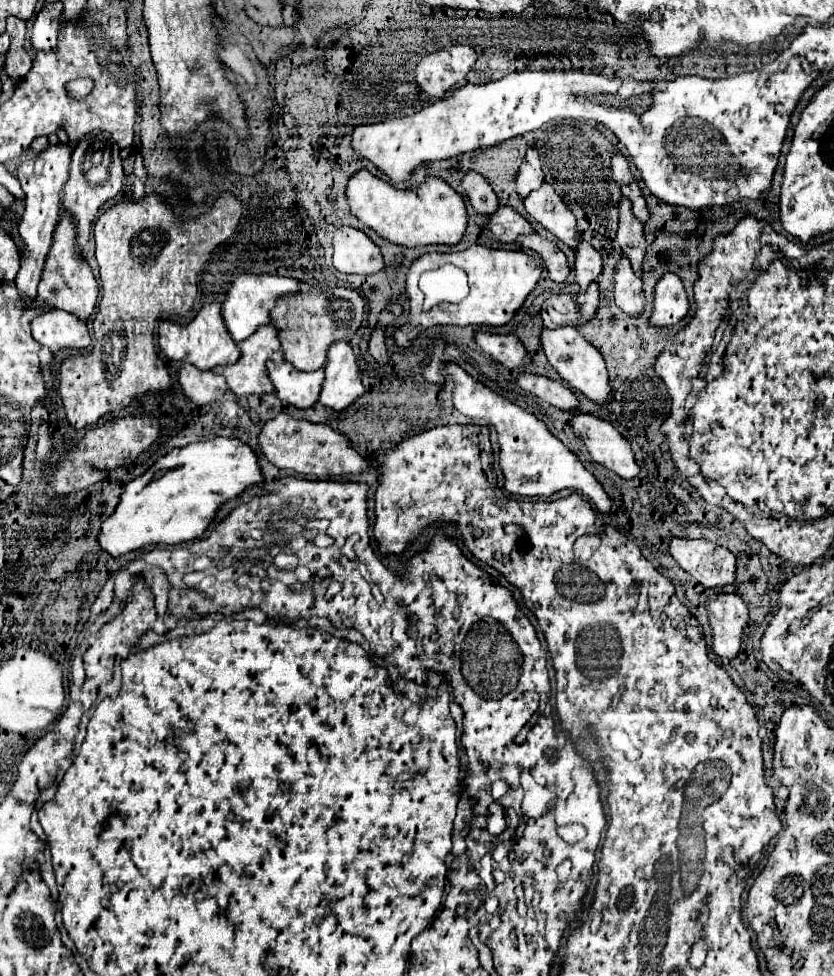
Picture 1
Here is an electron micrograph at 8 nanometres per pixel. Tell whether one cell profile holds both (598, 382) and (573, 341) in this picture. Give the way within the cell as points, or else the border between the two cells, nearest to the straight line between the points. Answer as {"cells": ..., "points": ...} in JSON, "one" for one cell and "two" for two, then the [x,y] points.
{"cells":"one","points":[[591,361]]}

